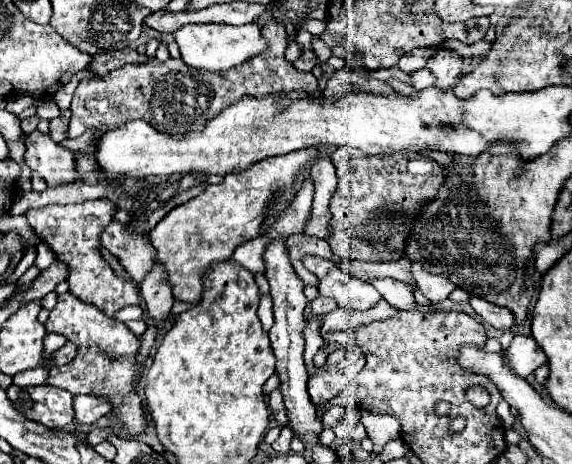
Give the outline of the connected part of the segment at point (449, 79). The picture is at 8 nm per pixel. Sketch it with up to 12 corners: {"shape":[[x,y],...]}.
{"shape":[[438,51],[428,59],[440,89],[460,79],[464,57],[456,51]]}

